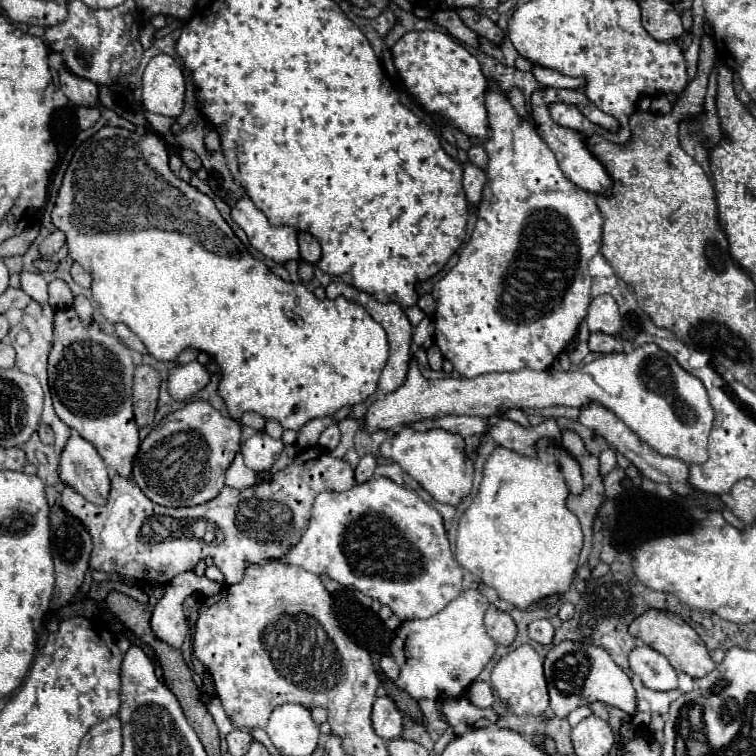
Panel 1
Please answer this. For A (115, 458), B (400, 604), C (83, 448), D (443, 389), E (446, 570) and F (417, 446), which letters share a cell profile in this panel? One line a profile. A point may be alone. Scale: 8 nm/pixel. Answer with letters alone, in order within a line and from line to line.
A
B E
C
D
F

